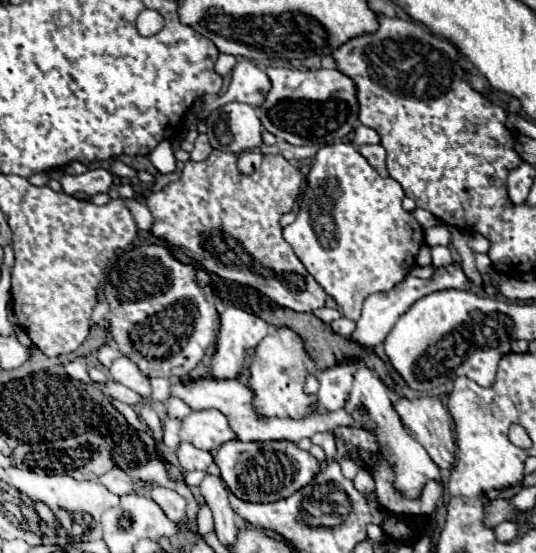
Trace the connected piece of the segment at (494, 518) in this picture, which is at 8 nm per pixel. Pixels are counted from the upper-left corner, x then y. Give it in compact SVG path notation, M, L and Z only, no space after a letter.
M496 499L484 505L484 527L496 527L502 521L516 521L520 513L508 505L508 499Z

